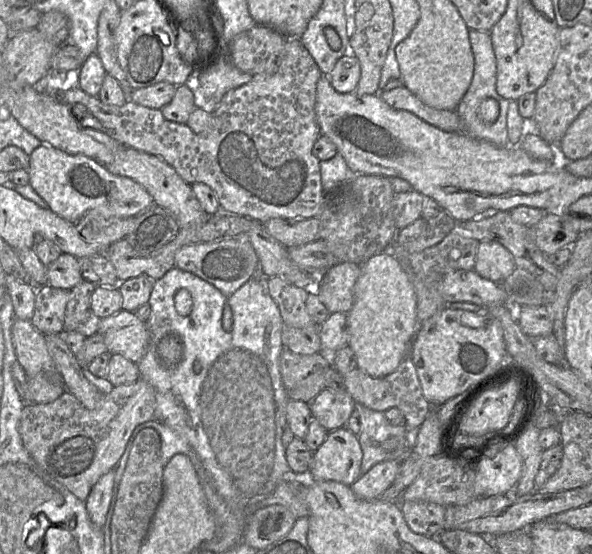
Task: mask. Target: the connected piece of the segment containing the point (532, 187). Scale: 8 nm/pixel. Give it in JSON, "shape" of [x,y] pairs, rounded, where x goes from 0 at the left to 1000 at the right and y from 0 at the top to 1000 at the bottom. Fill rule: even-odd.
{"shape":[[[546,132],[535,146],[532,200],[541,240],[566,260],[596,314],[679,321],[698,343],[733,359],[772,401],[809,394],[826,377],[860,383],[875,372],[902,374],[922,386],[949,386],[939,383],[946,341],[951,325],[966,325],[968,316],[956,305],[938,301],[931,291],[899,283],[882,265],[840,264],[787,240],[748,236],[691,200],[659,193],[639,170],[571,168],[561,157],[556,135]]]}

